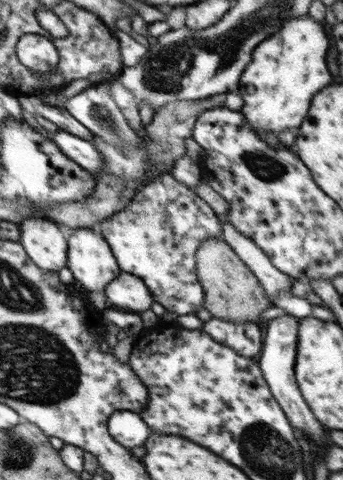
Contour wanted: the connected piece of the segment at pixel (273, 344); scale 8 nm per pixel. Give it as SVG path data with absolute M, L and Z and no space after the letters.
M281 315L279 318L271 320L265 331L266 336L264 336L258 364L263 372L263 377L266 379L273 397L282 407L289 423L294 428L299 428L304 431L306 436L310 436L316 444L324 444L324 436L326 436L326 434L324 434L324 428L322 428L322 424L314 418L314 414L310 412L310 408L306 406L306 402L304 402L304 398L302 398L302 394L300 394L300 390L298 390L296 378L294 378L298 329L299 319L297 317L291 315Z

